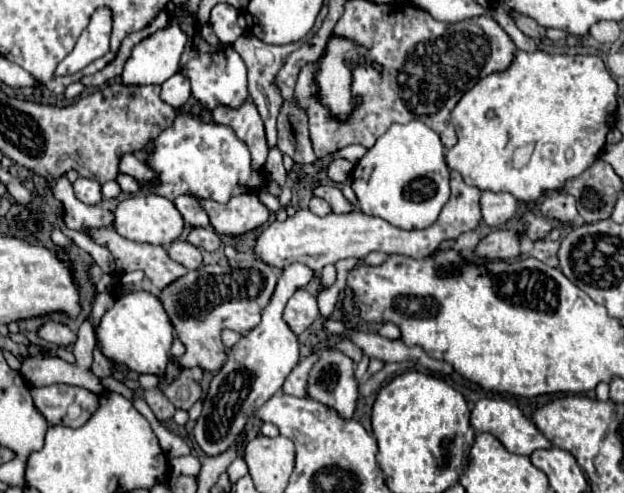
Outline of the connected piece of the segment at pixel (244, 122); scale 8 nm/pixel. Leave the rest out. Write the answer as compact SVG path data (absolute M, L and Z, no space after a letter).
M247 100L237 110L227 108L227 106L219 106L211 112L211 118L217 124L229 126L237 134L237 138L241 138L241 142L245 142L245 146L251 152L253 170L261 170L265 166L265 160L267 160L265 130L263 130L261 116L251 100Z

